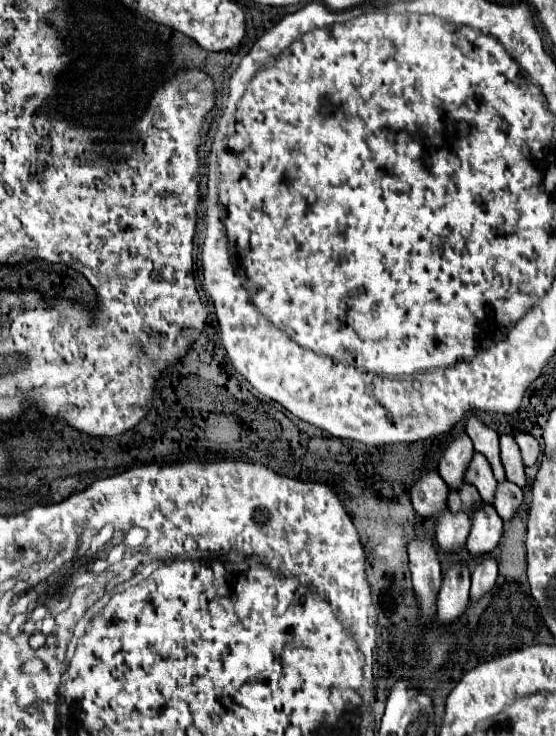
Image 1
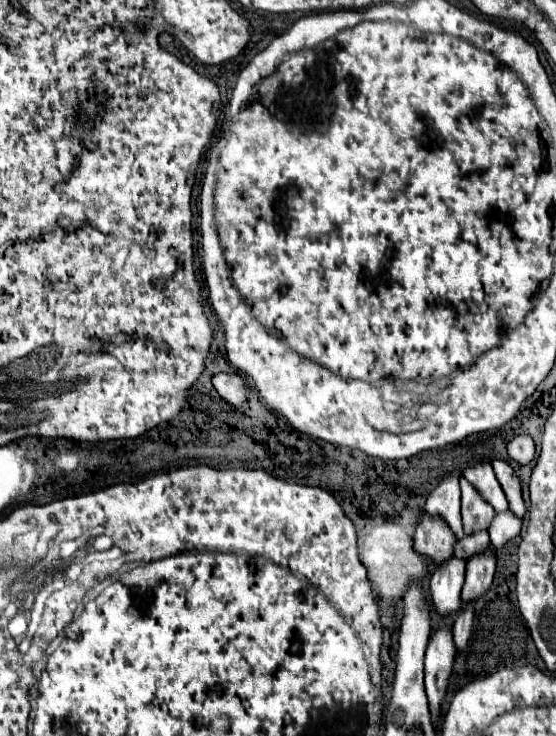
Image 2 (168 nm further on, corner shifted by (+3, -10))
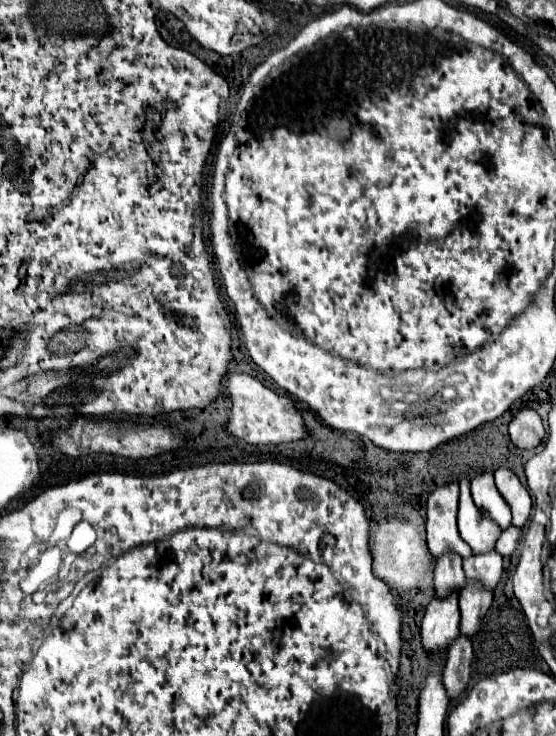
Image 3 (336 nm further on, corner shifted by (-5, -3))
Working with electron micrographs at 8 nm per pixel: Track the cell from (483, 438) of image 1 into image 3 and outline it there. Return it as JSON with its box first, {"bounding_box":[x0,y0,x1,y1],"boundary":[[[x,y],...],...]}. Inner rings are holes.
{"bounding_box":[471,472,511,528],"boundary":[[[483,472],[471,480],[471,496],[475,504],[485,510],[501,528],[507,528],[511,524],[509,504],[501,500],[501,494],[493,484],[493,472]]]}

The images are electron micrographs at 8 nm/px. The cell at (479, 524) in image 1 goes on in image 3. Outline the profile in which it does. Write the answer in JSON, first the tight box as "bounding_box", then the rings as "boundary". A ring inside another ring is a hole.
{"bounding_box":[459,580,493,636],"boundary":[[[467,580],[459,596],[461,610],[461,632],[473,636],[479,630],[479,620],[487,614],[493,602],[493,590],[483,588],[479,580]]]}

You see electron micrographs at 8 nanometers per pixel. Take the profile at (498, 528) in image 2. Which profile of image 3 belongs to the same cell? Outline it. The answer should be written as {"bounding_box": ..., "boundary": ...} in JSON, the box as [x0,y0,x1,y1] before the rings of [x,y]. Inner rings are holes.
{"bounding_box":[495,524,521,556],"boundary":[[[511,524],[509,528],[505,528],[505,530],[501,532],[501,536],[499,536],[497,544],[495,544],[497,552],[501,552],[503,556],[509,556],[509,554],[513,554],[513,550],[517,548],[519,536],[521,536],[521,528],[517,528],[517,526],[513,526],[513,524]]]}

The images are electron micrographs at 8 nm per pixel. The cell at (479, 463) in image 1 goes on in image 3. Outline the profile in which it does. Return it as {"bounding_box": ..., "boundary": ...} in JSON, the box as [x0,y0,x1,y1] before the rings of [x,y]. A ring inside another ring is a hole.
{"bounding_box":[459,478,501,554],"boundary":[[[463,478],[461,482],[461,496],[459,496],[459,534],[461,538],[473,548],[473,554],[489,552],[497,536],[501,534],[501,528],[489,520],[489,516],[481,516],[481,510],[473,504],[471,490],[469,490],[469,478]]]}

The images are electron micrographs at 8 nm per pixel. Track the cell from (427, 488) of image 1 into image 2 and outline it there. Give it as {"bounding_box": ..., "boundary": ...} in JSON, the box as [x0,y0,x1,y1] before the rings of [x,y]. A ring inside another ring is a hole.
{"bounding_box":[415,515,455,565],"boundary":[[[423,515],[415,529],[415,551],[431,559],[435,565],[443,565],[453,557],[455,537],[443,519]]]}

